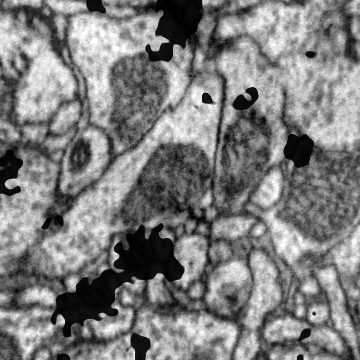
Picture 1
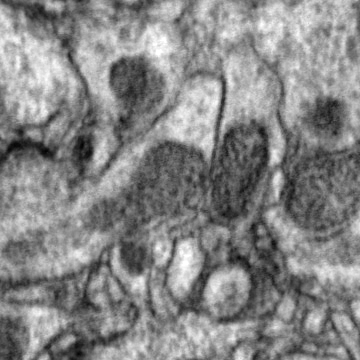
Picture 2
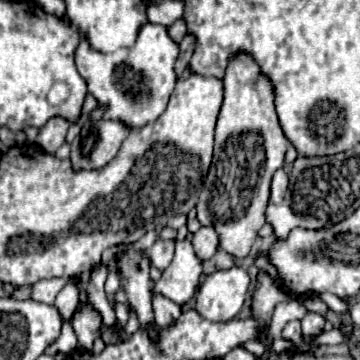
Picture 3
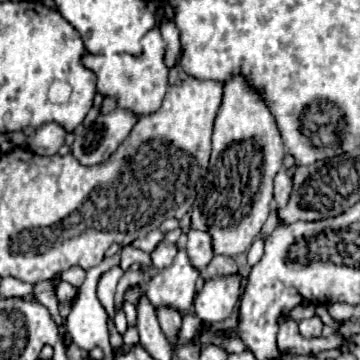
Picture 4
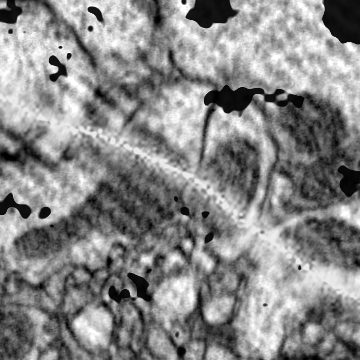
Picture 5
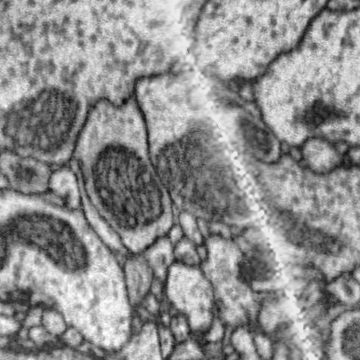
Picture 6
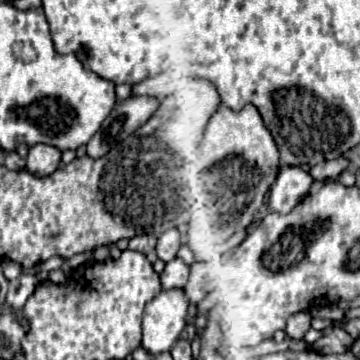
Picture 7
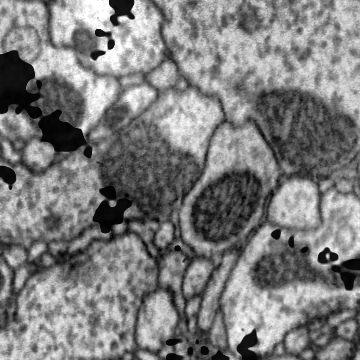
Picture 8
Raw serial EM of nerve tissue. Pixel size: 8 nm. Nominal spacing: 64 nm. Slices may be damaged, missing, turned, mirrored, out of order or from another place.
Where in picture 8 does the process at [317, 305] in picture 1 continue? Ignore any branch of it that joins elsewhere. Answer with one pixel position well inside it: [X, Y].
[296, 342]

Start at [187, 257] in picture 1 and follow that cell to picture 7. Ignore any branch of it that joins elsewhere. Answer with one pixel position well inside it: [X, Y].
[164, 319]

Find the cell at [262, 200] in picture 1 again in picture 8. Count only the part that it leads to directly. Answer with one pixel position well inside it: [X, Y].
[295, 204]

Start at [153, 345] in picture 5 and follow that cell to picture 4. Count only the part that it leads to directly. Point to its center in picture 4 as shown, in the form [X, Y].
[152, 340]

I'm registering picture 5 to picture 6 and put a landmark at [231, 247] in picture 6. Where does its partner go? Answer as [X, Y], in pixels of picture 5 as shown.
[131, 259]

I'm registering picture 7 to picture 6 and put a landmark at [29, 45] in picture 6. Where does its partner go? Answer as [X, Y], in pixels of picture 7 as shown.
[325, 44]

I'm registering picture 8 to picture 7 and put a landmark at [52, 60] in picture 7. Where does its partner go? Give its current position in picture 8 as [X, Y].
[50, 50]

